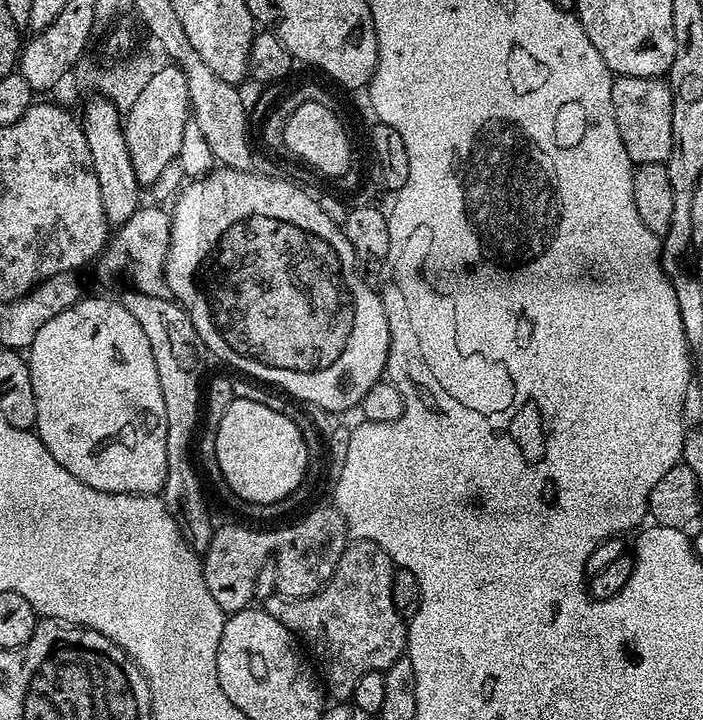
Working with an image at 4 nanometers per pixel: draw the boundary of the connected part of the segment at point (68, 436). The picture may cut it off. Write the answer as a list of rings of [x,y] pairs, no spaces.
[[[89,295],[80,299],[70,310],[62,310],[55,318],[50,318],[42,330],[38,330],[34,342],[26,349],[26,359],[30,370],[30,382],[34,390],[36,403],[35,433],[50,450],[54,462],[66,466],[78,482],[86,482],[86,486],[94,486],[99,492],[110,494],[134,494],[135,496],[154,496],[163,493],[166,482],[166,402],[162,402],[162,386],[158,386],[158,366],[154,366],[154,350],[150,350],[150,341],[142,326],[130,315],[119,299],[103,300],[100,296]]]

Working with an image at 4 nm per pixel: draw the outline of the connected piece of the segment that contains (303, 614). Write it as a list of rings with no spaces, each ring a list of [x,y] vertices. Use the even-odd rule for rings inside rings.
[[[352,540],[344,549],[332,577],[314,594],[309,596],[273,594],[263,601],[262,607],[270,614],[270,618],[278,618],[278,622],[282,622],[282,626],[286,626],[286,630],[290,630],[305,649],[308,647],[312,651],[311,659],[322,677],[322,687],[333,701],[351,701],[354,686],[358,686],[358,678],[362,678],[362,674],[383,672],[405,655],[408,646],[408,625],[405,617],[394,610],[393,571],[392,559],[386,554],[386,550],[382,550],[382,546],[369,540]]]

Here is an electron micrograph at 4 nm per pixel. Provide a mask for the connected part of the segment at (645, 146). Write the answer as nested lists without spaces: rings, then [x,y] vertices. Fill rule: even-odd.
[[[616,76],[612,81],[612,105],[622,146],[626,146],[626,154],[633,165],[667,162],[674,126],[674,102],[667,79],[659,76]]]

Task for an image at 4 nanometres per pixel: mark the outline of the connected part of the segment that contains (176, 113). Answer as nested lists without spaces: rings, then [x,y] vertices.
[[[165,63],[165,68],[157,67],[150,82],[143,87],[142,94],[135,99],[134,106],[130,107],[123,117],[122,123],[126,134],[126,150],[130,150],[130,162],[134,166],[134,174],[141,186],[149,186],[154,178],[162,174],[166,162],[171,162],[182,150],[182,130],[186,130],[190,119],[190,90],[186,86],[186,74],[175,64]]]

